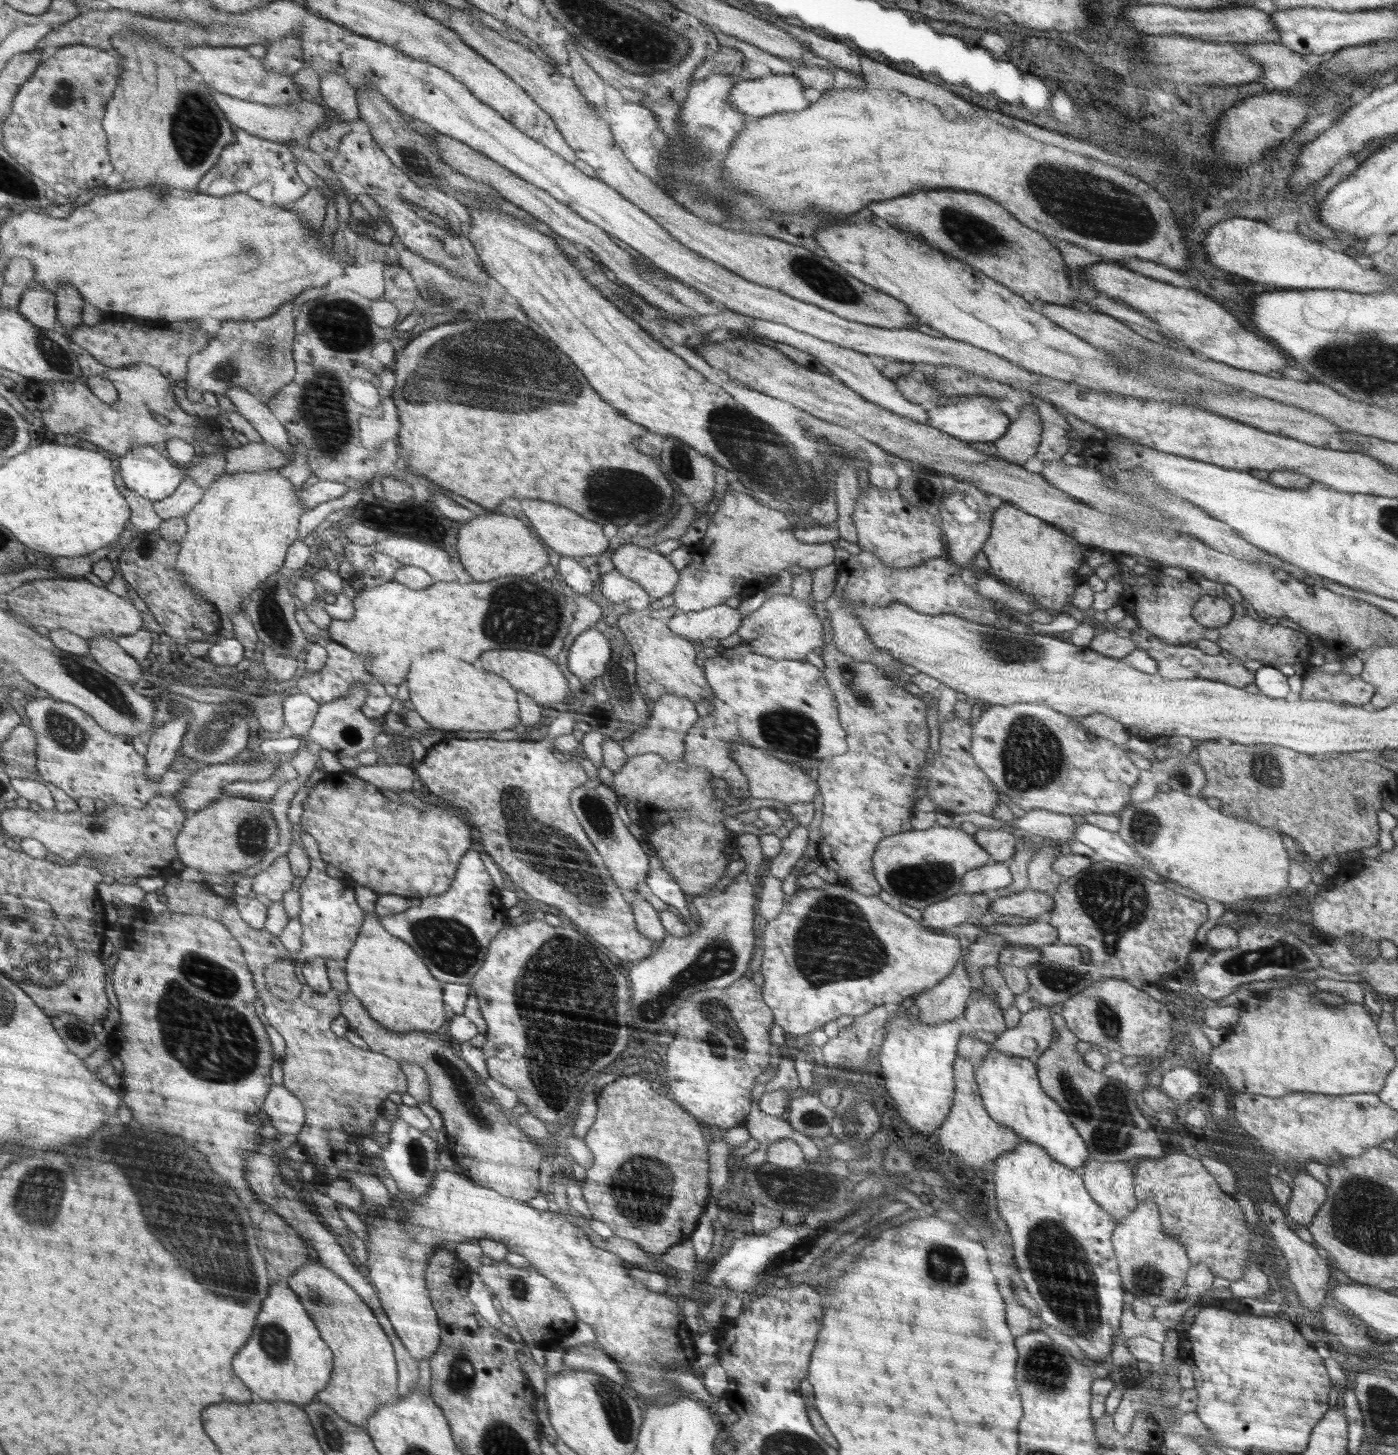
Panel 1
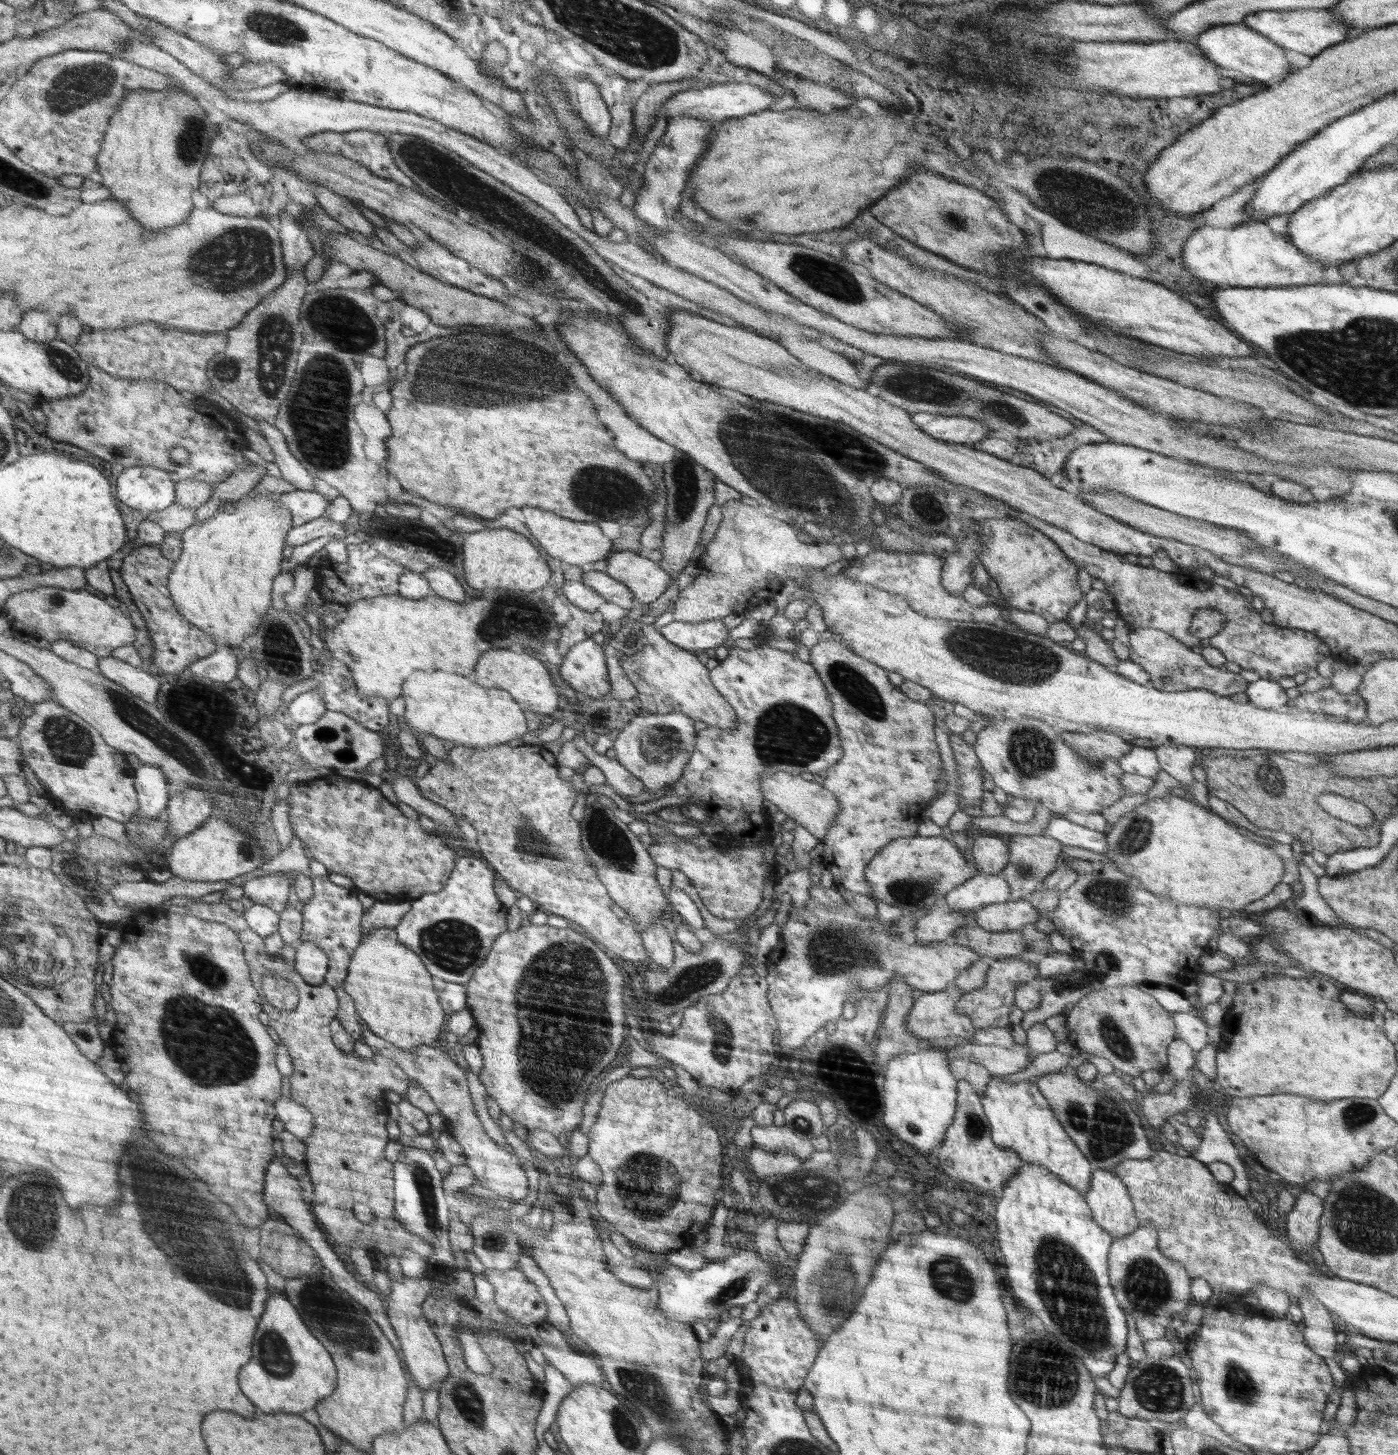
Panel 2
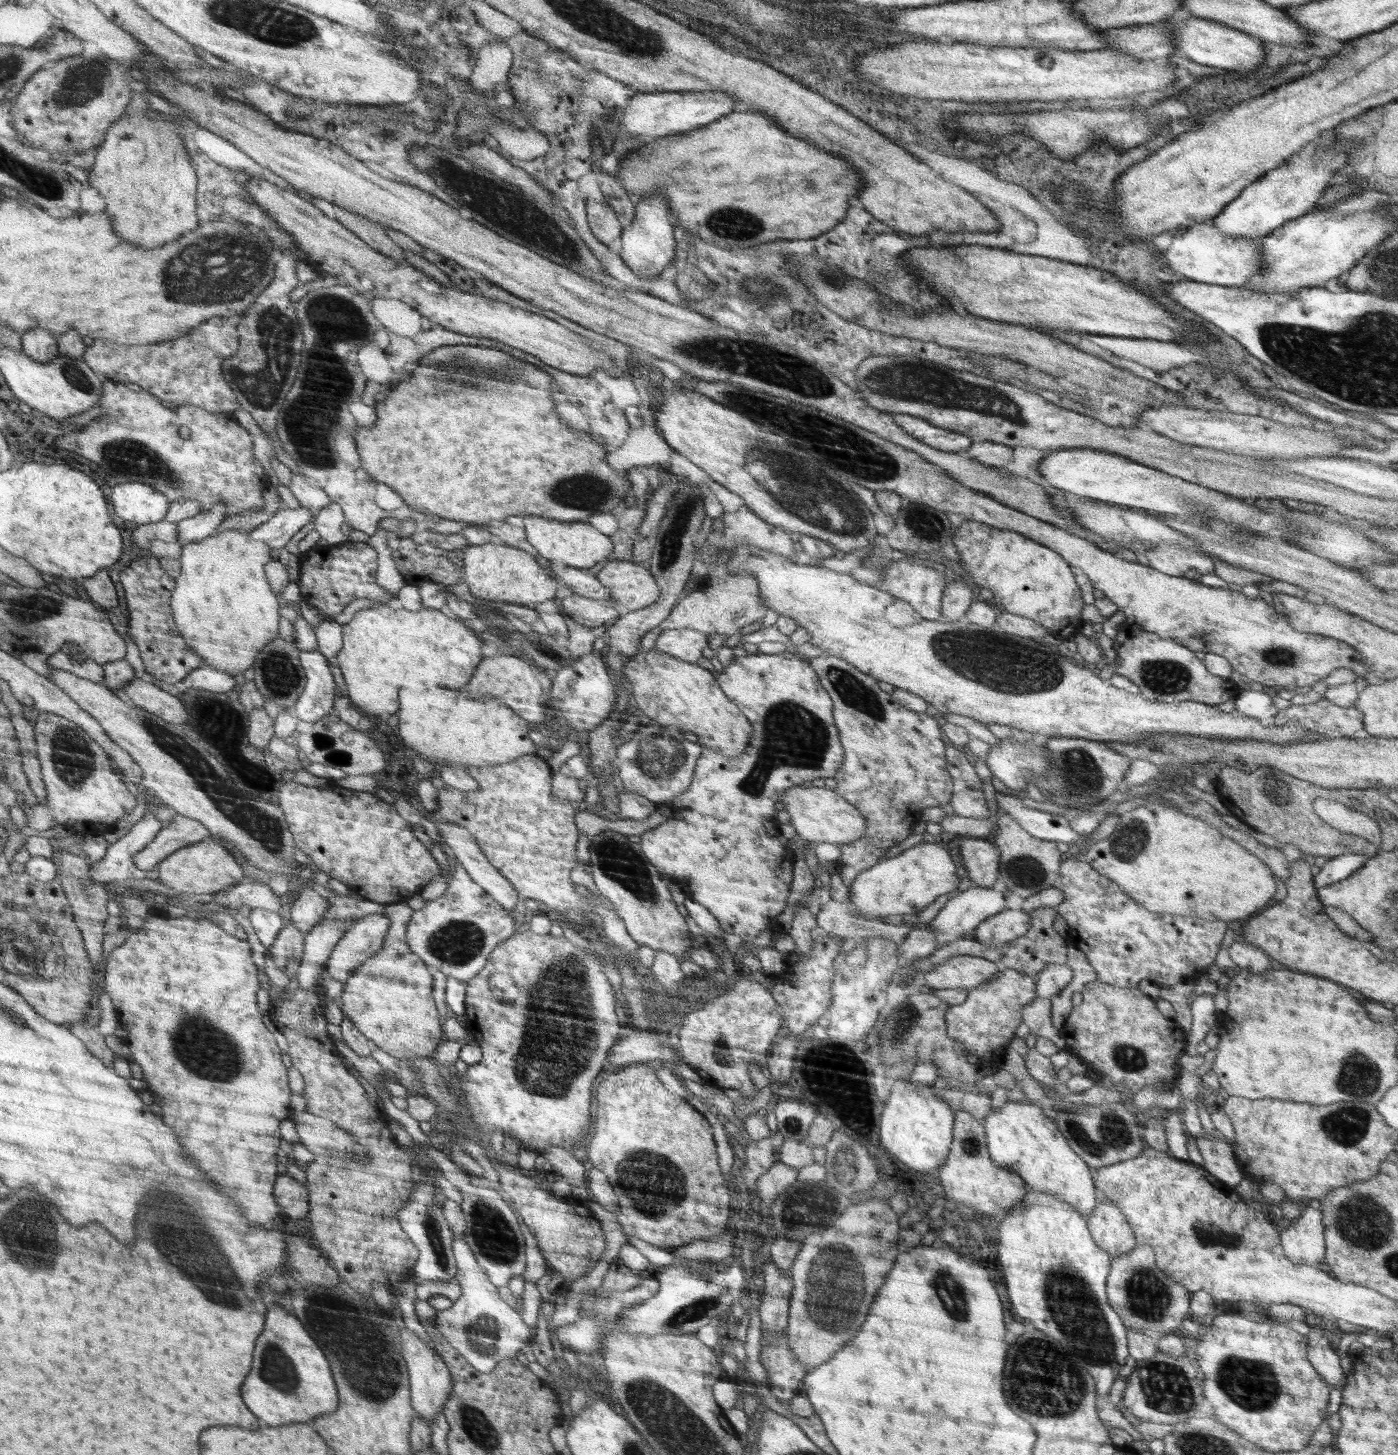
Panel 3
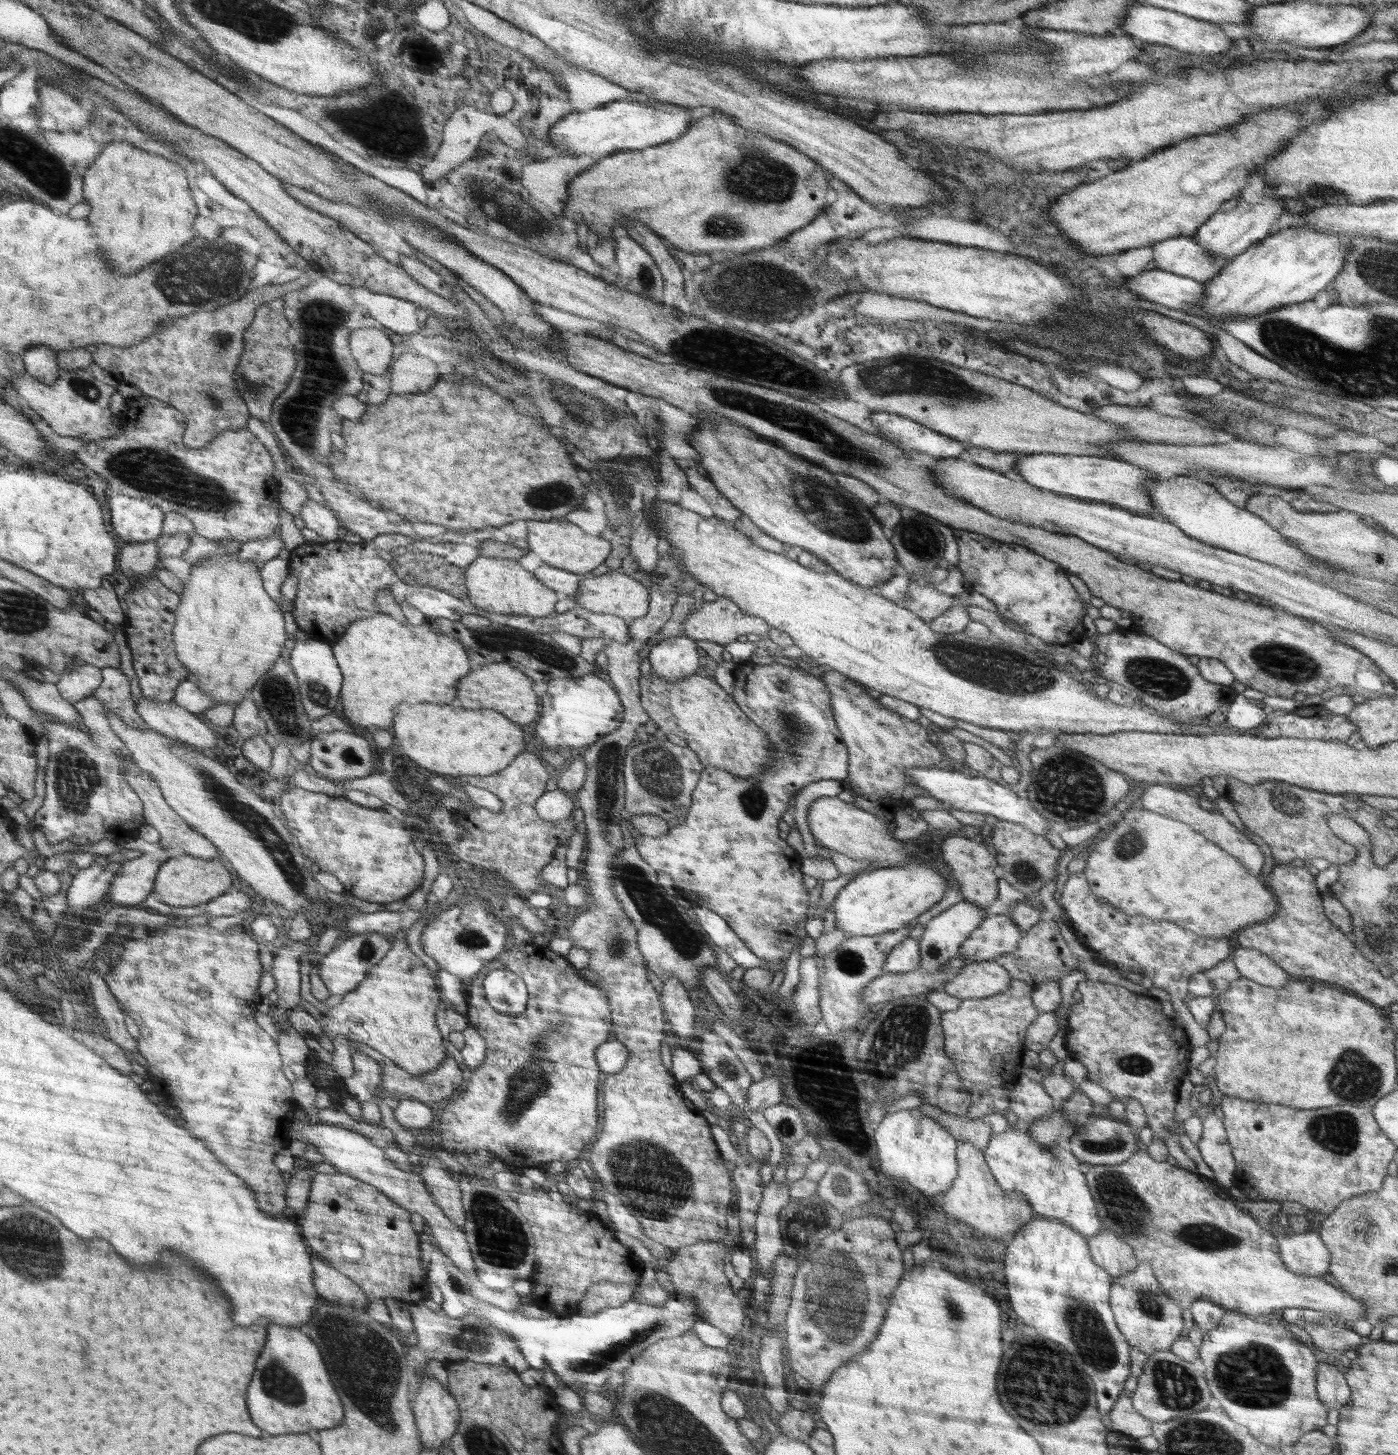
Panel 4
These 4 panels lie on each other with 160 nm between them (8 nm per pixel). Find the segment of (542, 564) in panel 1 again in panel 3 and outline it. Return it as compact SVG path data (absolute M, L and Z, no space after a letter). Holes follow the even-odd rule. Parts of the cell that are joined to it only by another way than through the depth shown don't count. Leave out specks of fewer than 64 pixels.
M499 540L488 544L469 545L463 552L463 581L470 588L470 593L480 600L501 600L510 604L542 604L554 598L558 584L548 578L534 557L521 549L516 549Z

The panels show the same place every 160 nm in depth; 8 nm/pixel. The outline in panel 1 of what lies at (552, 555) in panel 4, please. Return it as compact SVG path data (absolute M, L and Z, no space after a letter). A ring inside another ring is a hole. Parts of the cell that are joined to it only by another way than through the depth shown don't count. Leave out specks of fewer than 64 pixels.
M524 498L519 500L522 512L526 515L526 519L530 521L530 525L534 528L535 534L546 544L560 555L564 556L592 556L600 555L608 548L608 537L604 533L604 526L586 520L585 517L566 509L558 504L552 504L545 500L532 500Z

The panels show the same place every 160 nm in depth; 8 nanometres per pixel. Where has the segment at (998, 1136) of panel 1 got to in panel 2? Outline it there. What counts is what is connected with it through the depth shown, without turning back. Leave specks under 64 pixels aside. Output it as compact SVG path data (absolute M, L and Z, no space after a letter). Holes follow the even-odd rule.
M957 1081L957 1089L956 1118L949 1126L945 1140L937 1147L937 1158L944 1165L945 1173L956 1181L969 1182L983 1194L993 1191L999 1194L1009 1180L1019 1174L1023 1161L1017 1152L993 1143L992 1125L985 1115L981 1096L974 1092L970 1082Z

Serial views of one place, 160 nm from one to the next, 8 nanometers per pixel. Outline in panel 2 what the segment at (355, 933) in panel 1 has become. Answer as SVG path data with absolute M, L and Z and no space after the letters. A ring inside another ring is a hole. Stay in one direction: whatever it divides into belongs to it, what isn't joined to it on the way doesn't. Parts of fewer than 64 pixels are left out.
M313 875L313 895L299 905L303 914L303 924L300 930L300 942L310 942L318 946L325 956L328 956L329 968L325 976L325 983L336 989L340 987L349 973L349 965L354 958L354 952L361 945L364 938L362 930L362 915L366 911L362 900L356 896L346 896L346 888L334 886L327 875L318 877Z

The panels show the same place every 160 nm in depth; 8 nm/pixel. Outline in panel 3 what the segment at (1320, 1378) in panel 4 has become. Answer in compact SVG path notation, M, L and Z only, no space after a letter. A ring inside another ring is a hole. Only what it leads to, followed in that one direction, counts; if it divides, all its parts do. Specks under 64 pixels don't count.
M1311 1328L1307 1336L1308 1360L1314 1370L1329 1384L1329 1388L1341 1390L1345 1385L1345 1375L1340 1367L1341 1356L1332 1346L1331 1338L1323 1332Z

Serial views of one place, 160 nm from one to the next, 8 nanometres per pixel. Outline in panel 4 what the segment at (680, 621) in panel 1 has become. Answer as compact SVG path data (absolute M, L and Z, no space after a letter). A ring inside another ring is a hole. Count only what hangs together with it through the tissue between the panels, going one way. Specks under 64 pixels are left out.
M681 635L672 639L660 640L650 649L647 659L651 664L651 670L657 676L669 682L676 682L685 676L694 674L702 663L696 651L697 648L694 638Z

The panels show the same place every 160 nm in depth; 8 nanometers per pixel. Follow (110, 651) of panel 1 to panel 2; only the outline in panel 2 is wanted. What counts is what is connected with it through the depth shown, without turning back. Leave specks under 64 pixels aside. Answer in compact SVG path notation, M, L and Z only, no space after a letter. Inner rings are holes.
M113 655L100 656L98 671L124 688L128 688L134 696L141 697L148 704L156 702L160 683L153 675L146 673L140 667L128 664Z

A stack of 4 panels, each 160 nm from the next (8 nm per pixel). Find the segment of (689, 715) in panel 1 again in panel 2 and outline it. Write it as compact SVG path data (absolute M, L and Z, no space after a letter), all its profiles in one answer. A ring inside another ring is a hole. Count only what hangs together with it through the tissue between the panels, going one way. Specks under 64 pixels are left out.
M681 711L668 714L648 713L631 719L613 741L617 761L639 778L648 790L674 785L688 768L696 747L694 720Z

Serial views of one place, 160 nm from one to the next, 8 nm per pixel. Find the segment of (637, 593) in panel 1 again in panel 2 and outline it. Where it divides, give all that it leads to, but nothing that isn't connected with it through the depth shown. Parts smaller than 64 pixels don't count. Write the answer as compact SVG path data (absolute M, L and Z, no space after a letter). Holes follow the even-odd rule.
M588 567L583 572L584 585L592 587L606 601L618 604L622 608L633 606L634 596L622 582L608 576L604 571L596 571Z

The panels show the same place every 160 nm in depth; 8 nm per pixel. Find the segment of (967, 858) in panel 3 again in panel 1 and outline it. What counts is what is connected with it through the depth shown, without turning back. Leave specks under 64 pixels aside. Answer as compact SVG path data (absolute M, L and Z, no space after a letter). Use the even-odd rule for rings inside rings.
M980 827L973 837L995 862L1010 860L1019 849L1019 842L1003 828Z

